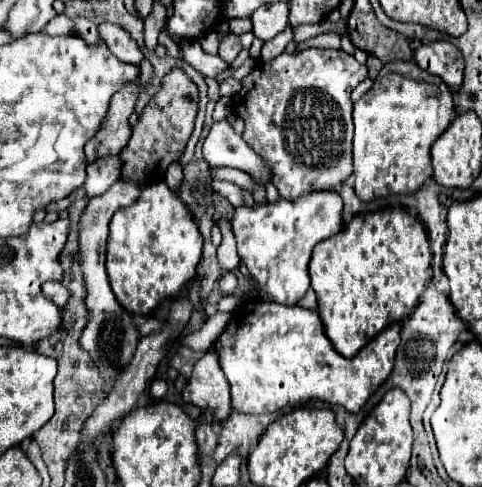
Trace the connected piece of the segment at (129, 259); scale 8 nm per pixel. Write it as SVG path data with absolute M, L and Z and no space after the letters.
M153 182L143 188L139 200L117 212L109 224L109 242L107 242L107 274L111 290L131 314L149 314L161 306L163 300L179 296L189 280L197 274L197 264L201 262L203 252L203 236L199 226L191 214L191 210L179 200L177 194L169 190L165 182Z

